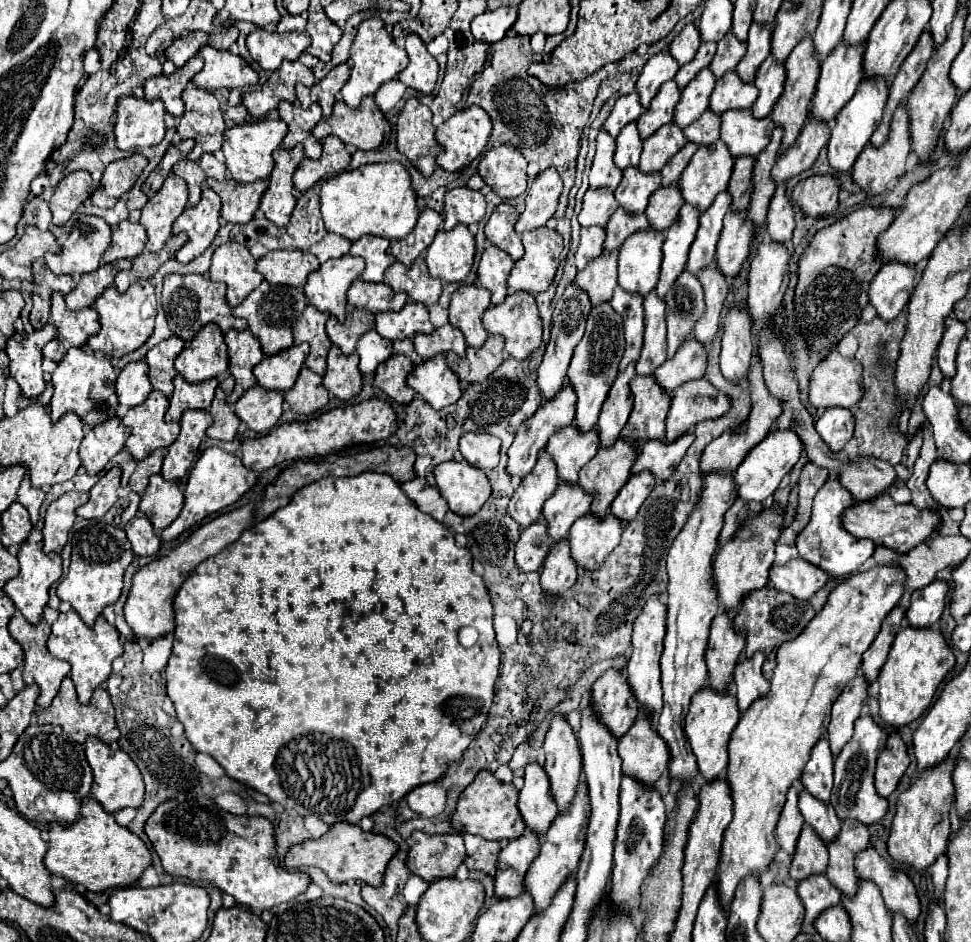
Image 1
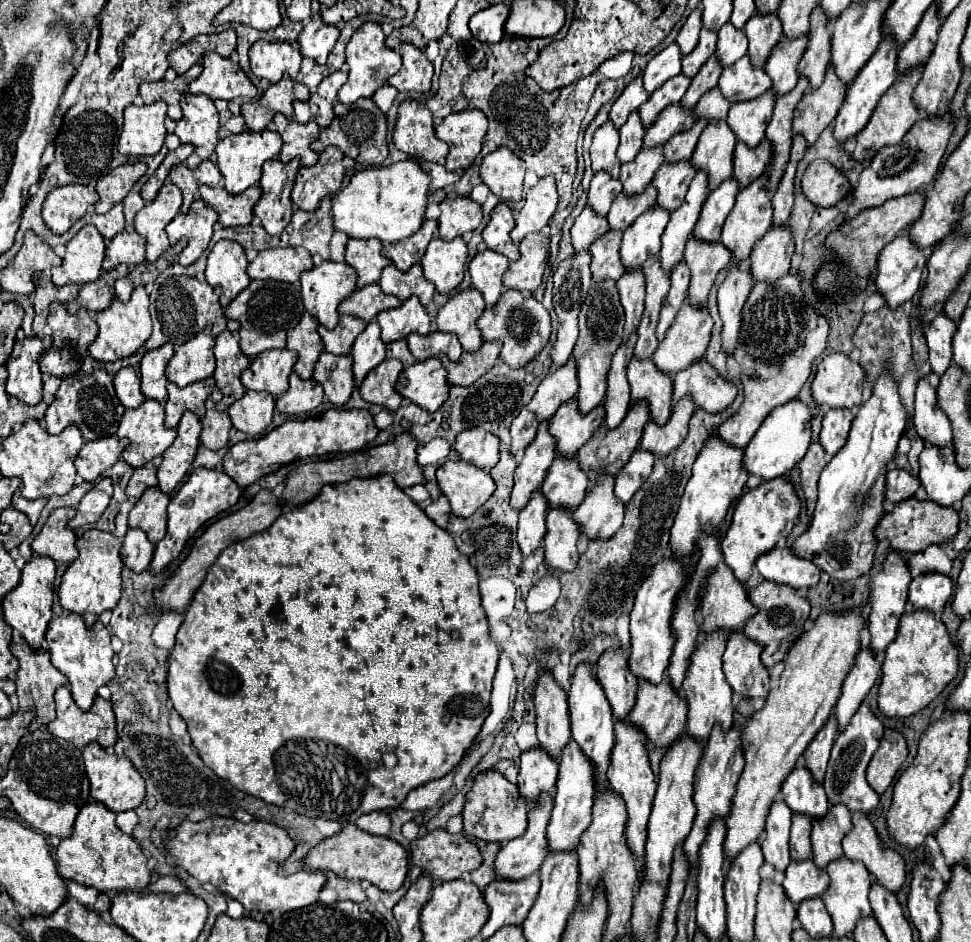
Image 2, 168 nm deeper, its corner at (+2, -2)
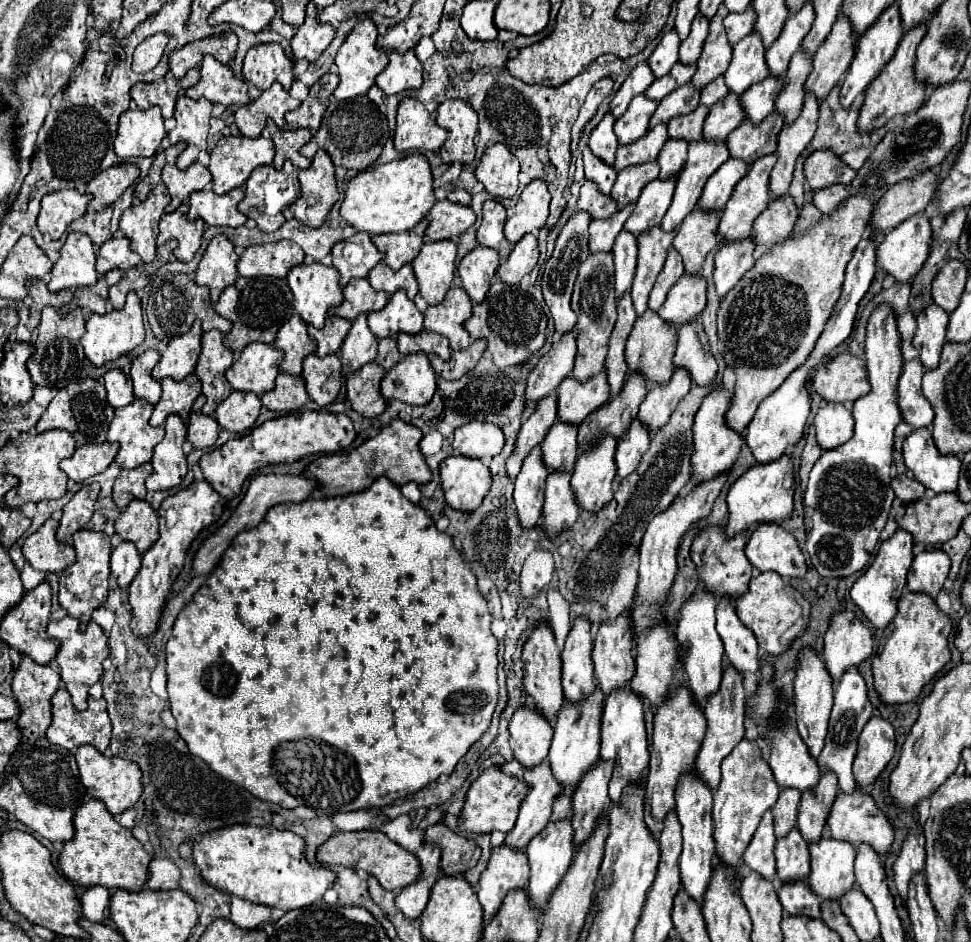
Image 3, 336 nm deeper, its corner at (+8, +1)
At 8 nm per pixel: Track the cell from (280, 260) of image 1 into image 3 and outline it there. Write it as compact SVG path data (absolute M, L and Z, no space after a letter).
M281 240L275 244L251 246L239 258L237 270L245 278L253 276L271 276L285 278L293 266L303 264L303 250L295 242Z

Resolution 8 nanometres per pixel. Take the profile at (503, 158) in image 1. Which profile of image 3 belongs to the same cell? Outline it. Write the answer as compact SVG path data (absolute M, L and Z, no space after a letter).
M501 144L487 146L481 156L481 162L475 170L477 180L495 198L513 198L515 196L517 186L519 186L517 174L519 174L517 158Z

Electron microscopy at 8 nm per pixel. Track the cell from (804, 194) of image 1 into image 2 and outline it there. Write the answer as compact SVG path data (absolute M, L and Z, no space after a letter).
M813 161L803 175L801 187L805 197L819 207L837 205L851 189L849 179L827 161Z

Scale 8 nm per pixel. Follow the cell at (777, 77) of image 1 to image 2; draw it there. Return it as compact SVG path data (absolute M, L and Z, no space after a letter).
M807 33L797 39L783 37L775 45L775 49L765 65L765 71L773 79L773 91L777 95L785 95L787 91L791 91L795 87L795 83L799 79L797 63L799 63L799 57L803 55L805 47L807 47Z

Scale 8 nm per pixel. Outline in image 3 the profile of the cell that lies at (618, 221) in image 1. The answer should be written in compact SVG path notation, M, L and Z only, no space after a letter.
M647 162L641 166L631 166L631 170L625 170L625 174L619 174L615 180L615 186L611 190L611 198L617 204L617 210L625 208L631 202L637 202L641 190L657 180L659 170L657 162Z

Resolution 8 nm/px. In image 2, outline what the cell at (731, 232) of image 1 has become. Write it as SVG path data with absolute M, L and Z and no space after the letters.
M763 173L759 179L755 179L751 185L747 185L747 189L741 189L737 193L737 203L723 225L721 243L733 253L735 261L741 263L751 255L753 245L769 231L771 223L773 223L773 207L771 207L771 199L767 193L767 173Z

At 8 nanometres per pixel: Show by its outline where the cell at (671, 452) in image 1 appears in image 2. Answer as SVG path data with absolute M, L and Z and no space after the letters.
M685 397L683 401L675 403L673 413L667 421L667 425L655 425L655 421L649 421L643 431L641 449L649 449L655 455L667 455L675 447L681 445L681 441L687 437L687 421L691 419L695 411L695 403L691 397Z

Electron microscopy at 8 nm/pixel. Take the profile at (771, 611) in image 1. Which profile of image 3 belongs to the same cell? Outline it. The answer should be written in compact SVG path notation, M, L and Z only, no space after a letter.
M761 572L757 578L753 578L749 582L749 594L745 594L745 598L739 598L735 602L735 608L739 620L757 636L759 646L773 656L783 654L791 646L791 642L803 634L811 610L803 594L787 582L783 582L783 578L777 572Z

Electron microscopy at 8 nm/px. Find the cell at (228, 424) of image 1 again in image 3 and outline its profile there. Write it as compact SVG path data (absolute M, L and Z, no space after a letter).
M201 394L191 408L189 426L187 426L187 440L193 444L193 448L211 448L219 436L219 424L213 416L201 414L201 408L205 404L205 396Z

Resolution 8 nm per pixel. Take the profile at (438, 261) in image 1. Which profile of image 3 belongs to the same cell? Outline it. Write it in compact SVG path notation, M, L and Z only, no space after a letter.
M427 240L421 246L419 256L411 262L415 278L419 282L419 294L429 304L439 304L451 288L455 274L455 256L457 244L453 240Z

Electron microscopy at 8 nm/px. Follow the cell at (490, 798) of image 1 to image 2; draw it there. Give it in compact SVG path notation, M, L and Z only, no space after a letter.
M489 769L475 777L471 791L465 795L465 809L463 809L463 831L467 837L483 839L483 841L511 841L521 837L527 829L527 801L519 797L517 785L509 783L499 771Z

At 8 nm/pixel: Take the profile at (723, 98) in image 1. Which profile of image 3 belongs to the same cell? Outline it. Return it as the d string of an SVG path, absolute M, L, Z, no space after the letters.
M747 34L737 46L733 46L733 60L725 72L725 84L735 94L743 94L749 86L763 82L769 76L765 64L765 48L757 34Z

